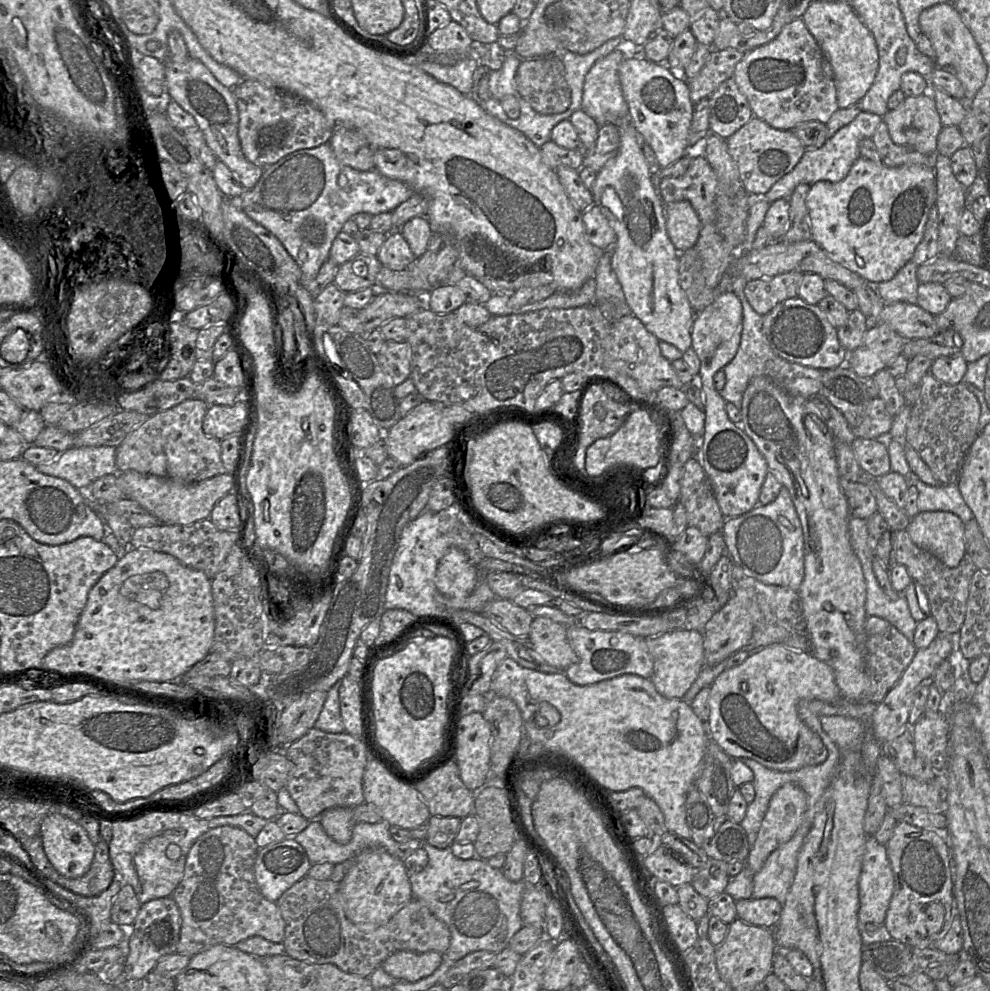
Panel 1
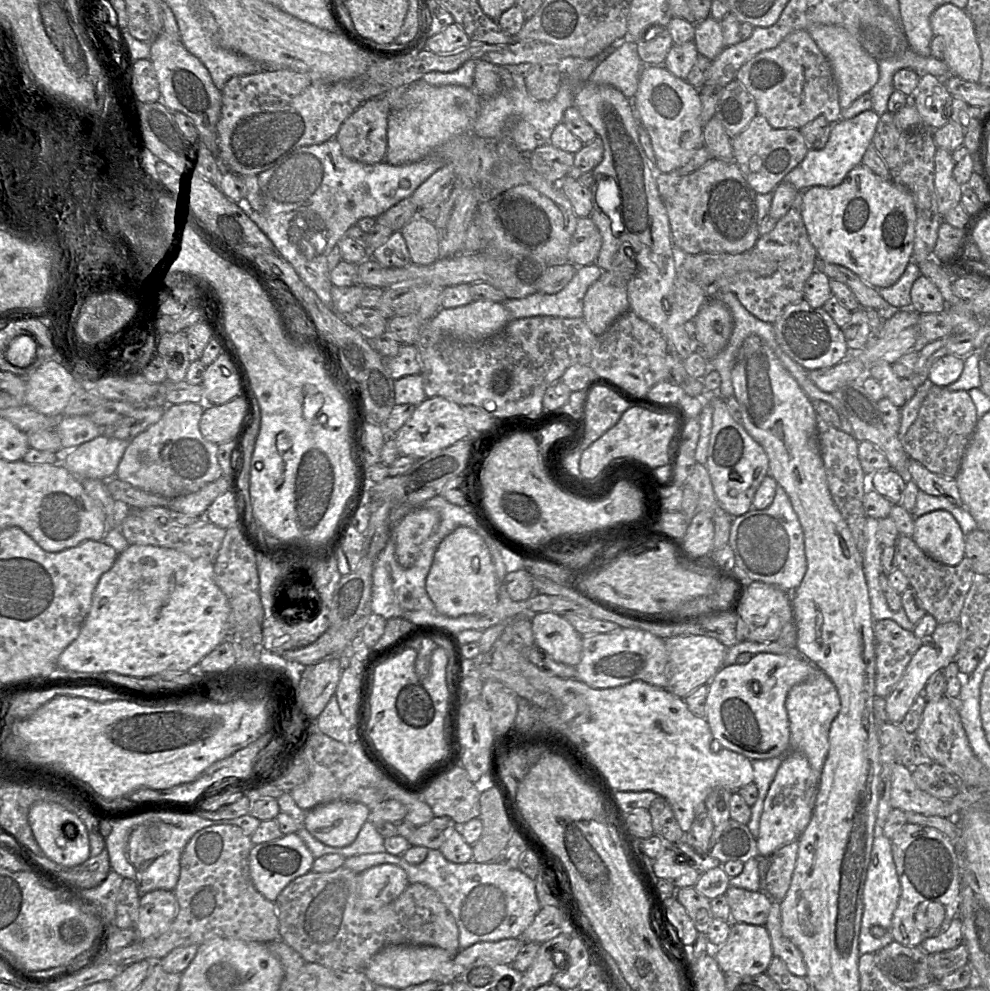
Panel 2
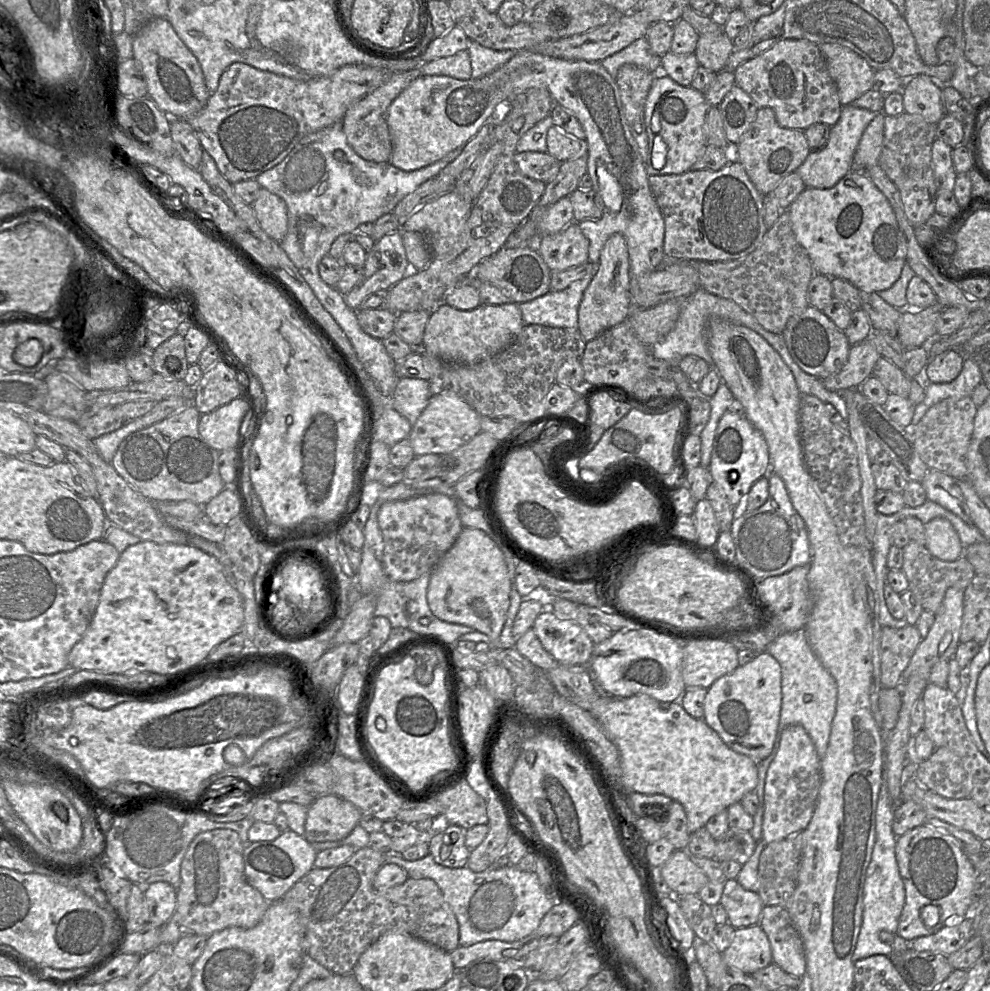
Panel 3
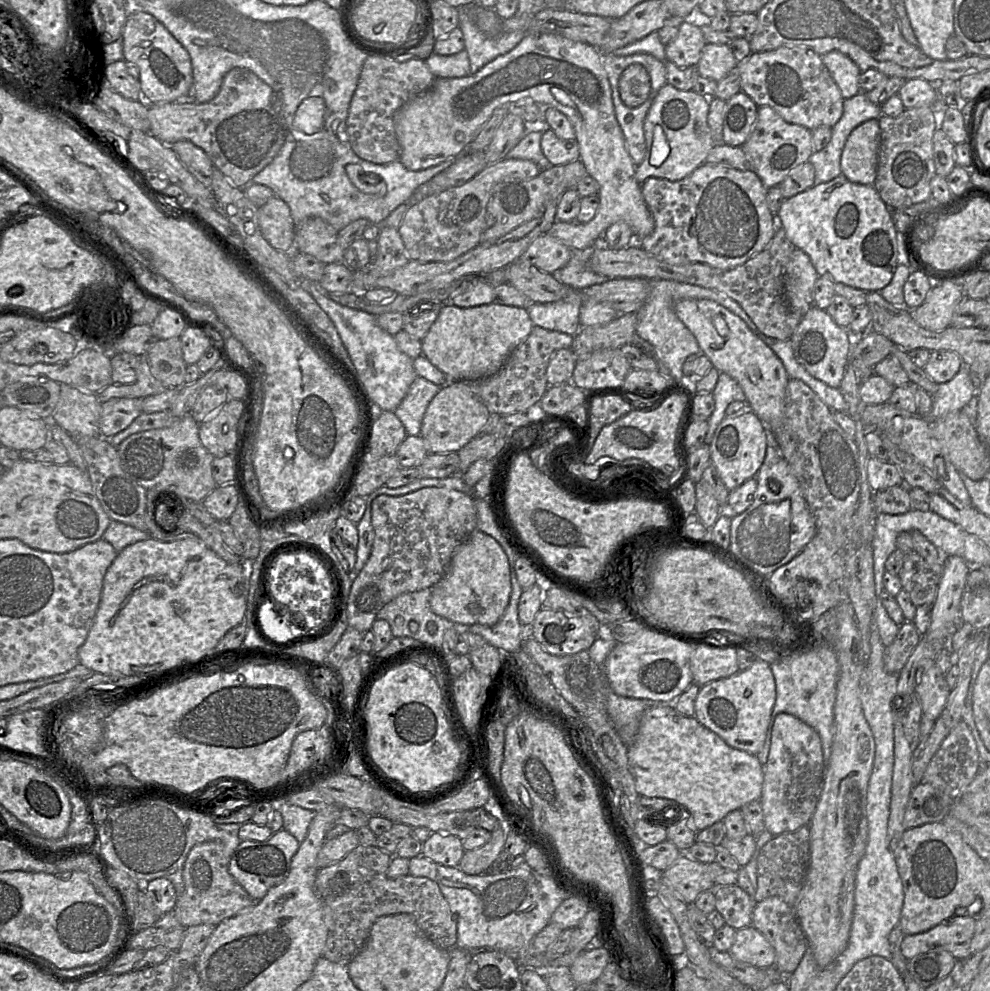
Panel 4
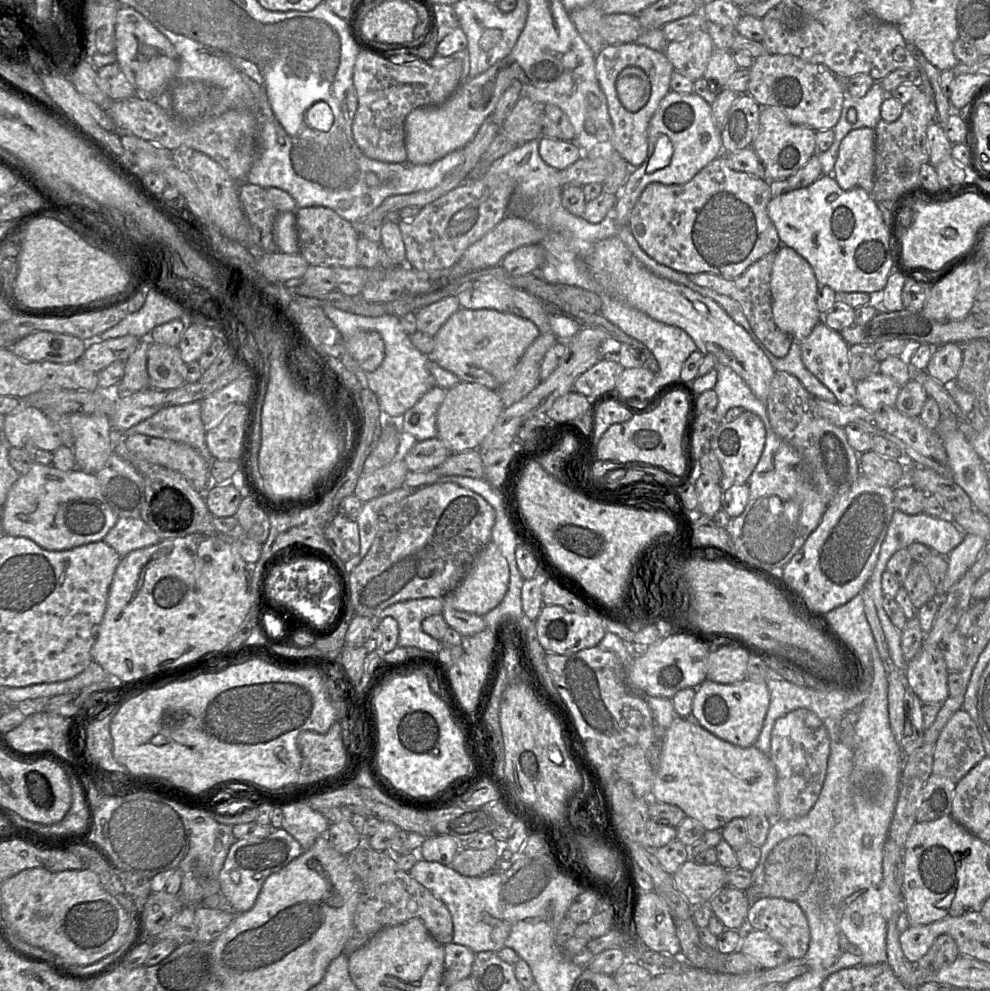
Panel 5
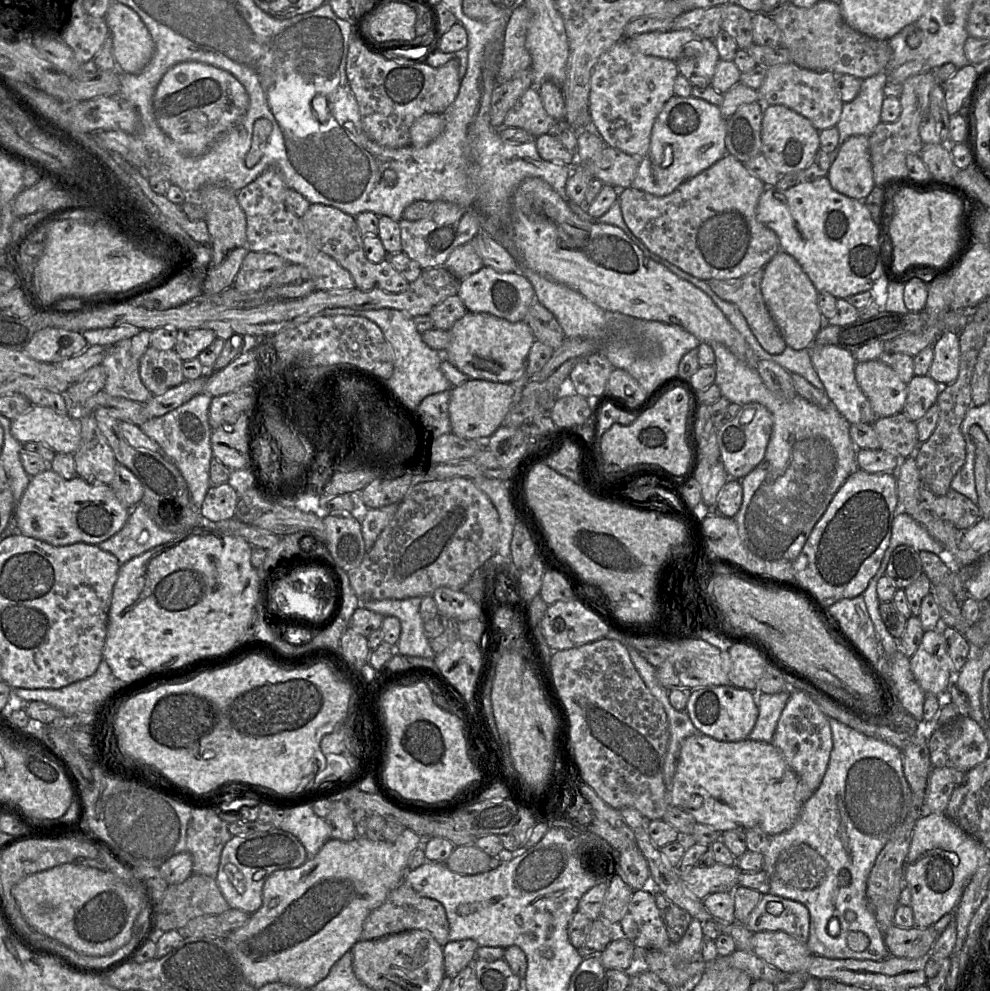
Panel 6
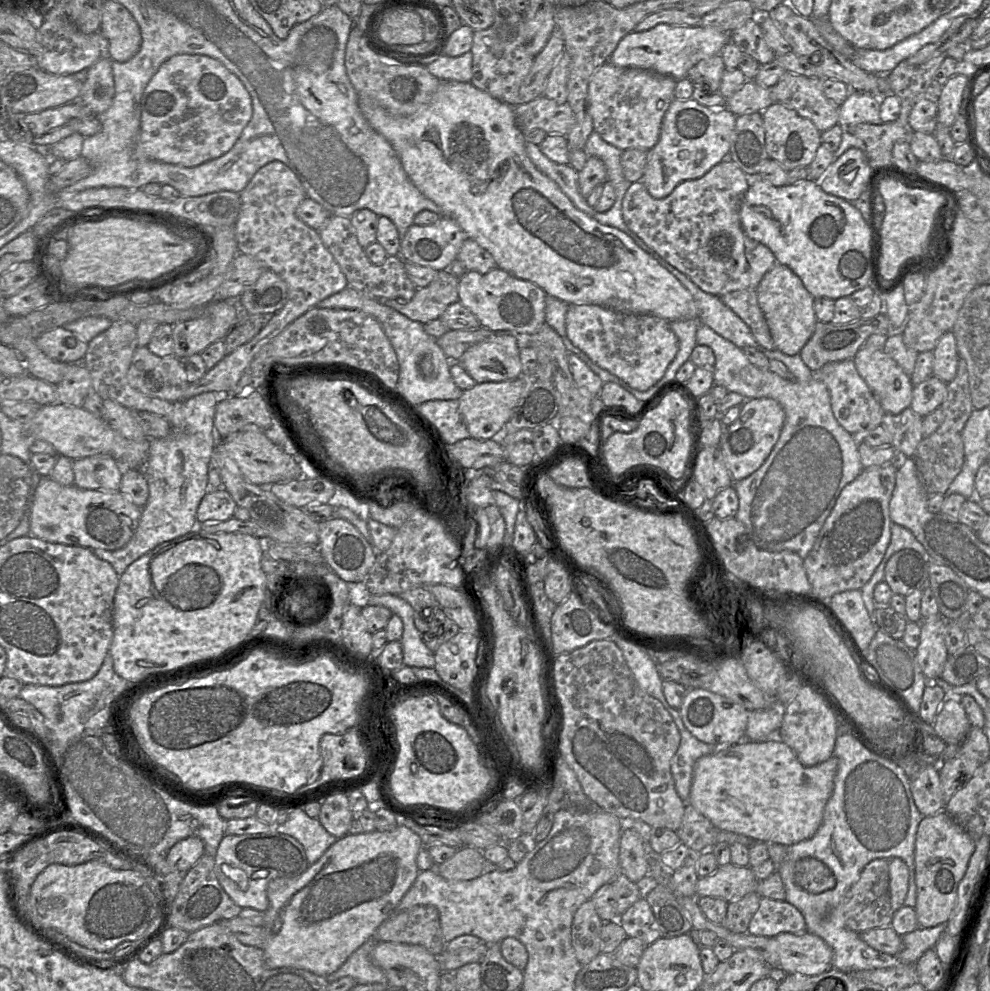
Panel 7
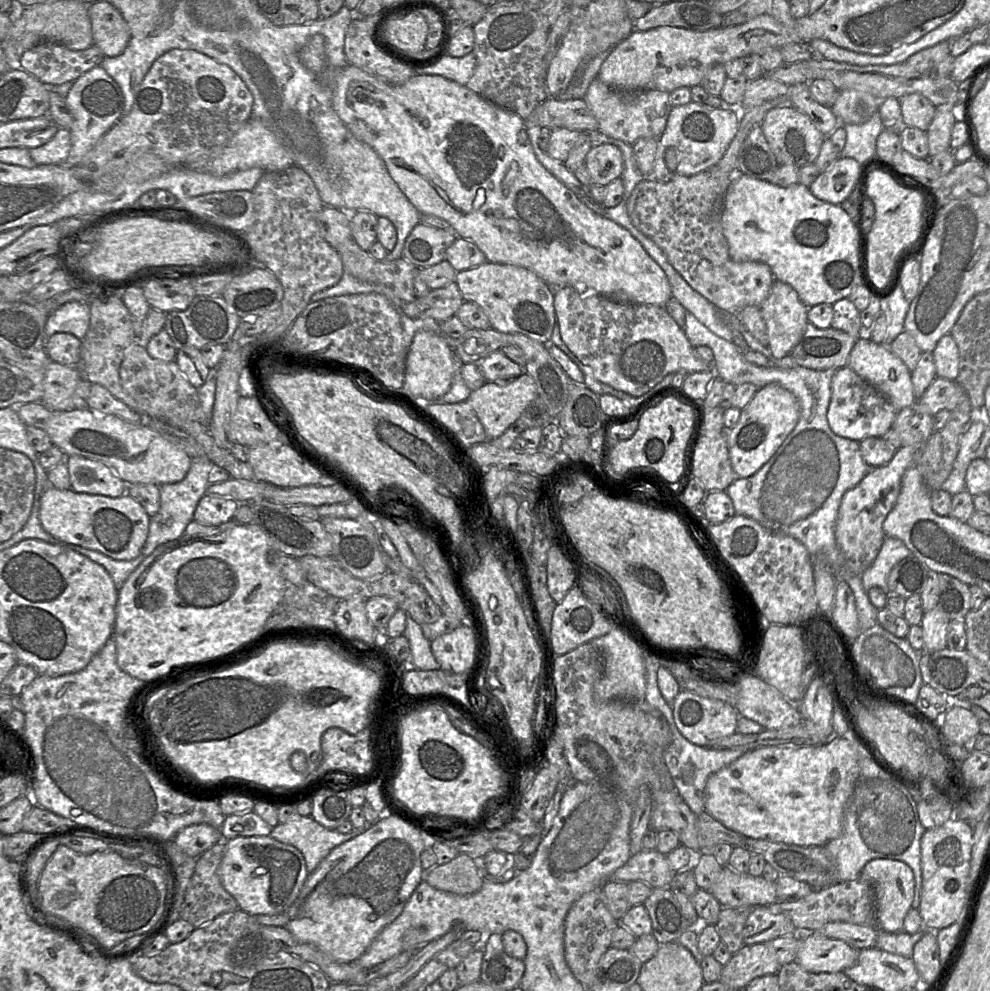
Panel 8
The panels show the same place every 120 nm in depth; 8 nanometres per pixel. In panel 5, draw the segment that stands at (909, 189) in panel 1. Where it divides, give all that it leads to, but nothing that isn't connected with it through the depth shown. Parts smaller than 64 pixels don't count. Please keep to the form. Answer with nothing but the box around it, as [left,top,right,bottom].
[767,175,899,294]

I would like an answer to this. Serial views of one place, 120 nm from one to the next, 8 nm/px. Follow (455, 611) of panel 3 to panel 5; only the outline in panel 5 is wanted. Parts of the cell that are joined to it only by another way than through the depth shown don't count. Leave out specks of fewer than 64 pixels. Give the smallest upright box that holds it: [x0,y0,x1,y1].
[449,541,510,615]

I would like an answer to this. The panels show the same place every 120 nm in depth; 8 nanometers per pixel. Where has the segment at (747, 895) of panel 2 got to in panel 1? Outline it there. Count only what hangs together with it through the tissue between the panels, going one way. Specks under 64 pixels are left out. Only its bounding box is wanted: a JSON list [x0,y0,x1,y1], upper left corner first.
[736,898,782,928]

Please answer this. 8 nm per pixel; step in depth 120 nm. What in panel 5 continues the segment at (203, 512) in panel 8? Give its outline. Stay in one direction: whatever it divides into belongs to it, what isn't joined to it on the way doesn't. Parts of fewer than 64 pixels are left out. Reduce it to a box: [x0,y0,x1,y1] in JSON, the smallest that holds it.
[204,483,241,517]

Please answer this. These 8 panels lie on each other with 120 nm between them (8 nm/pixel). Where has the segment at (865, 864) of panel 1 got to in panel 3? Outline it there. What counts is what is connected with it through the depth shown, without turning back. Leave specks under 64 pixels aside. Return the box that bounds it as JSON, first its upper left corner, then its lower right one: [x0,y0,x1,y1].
[852,782,905,963]

